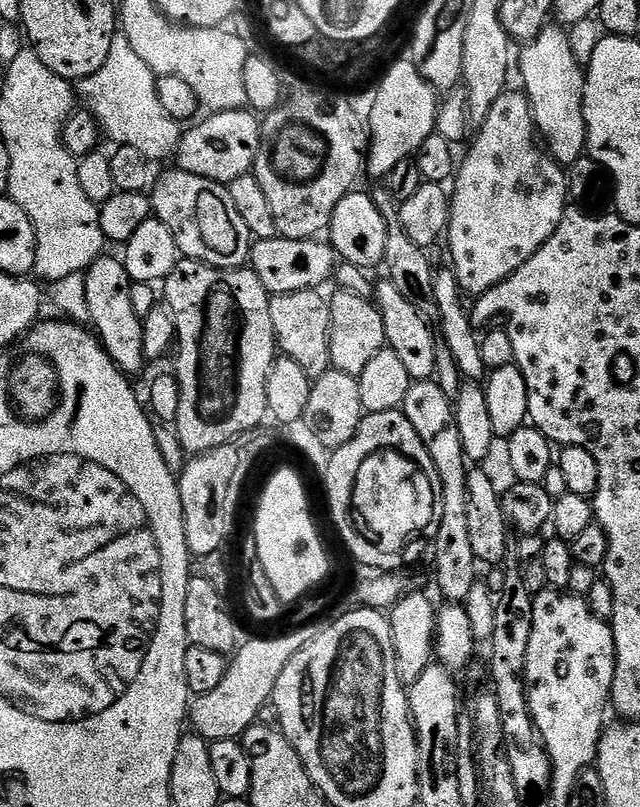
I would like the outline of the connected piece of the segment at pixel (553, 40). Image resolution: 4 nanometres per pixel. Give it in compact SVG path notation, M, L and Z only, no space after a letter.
M546 26L535 40L523 45L524 53L518 56L518 72L524 79L522 91L527 96L539 139L549 156L561 166L576 164L585 155L588 131L584 117L585 65L574 58L570 38L563 27Z

